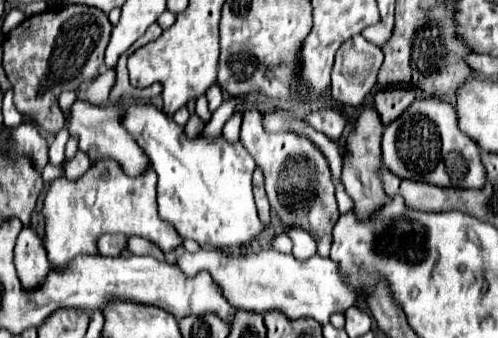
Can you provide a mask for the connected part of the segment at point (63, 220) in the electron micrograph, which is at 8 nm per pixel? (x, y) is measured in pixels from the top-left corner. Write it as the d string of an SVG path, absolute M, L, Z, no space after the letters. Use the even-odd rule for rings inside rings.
M112 158L94 162L90 170L74 182L66 178L54 180L44 198L42 212L46 218L44 246L48 260L56 266L68 264L76 254L96 254L94 240L104 232L143 237L157 243L164 253L183 241L176 228L158 216L156 172L148 166L140 176L128 176Z

